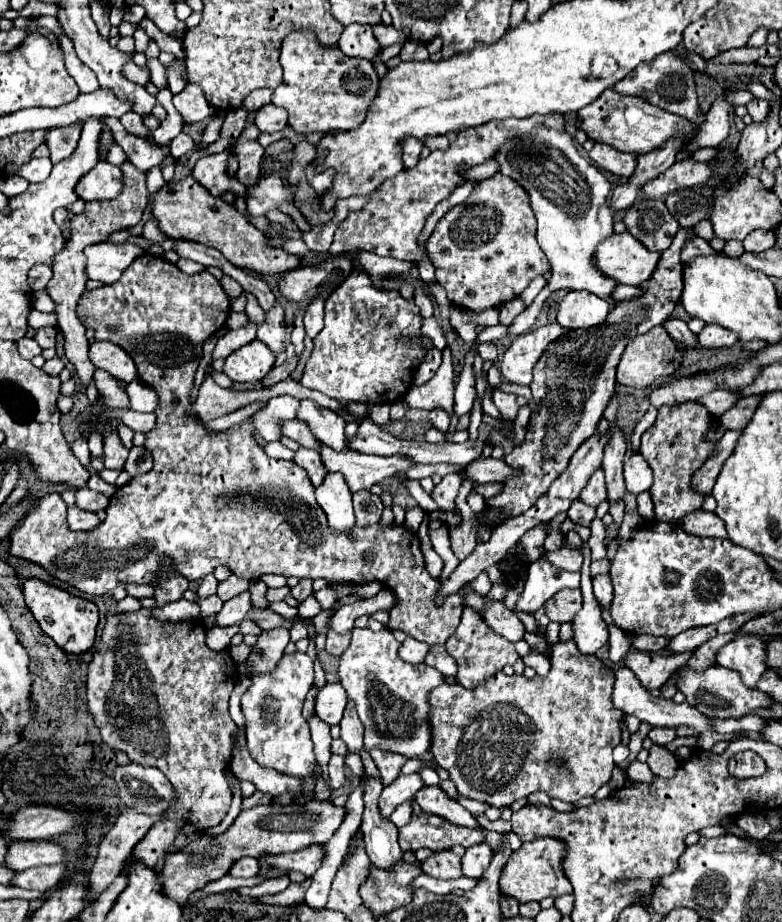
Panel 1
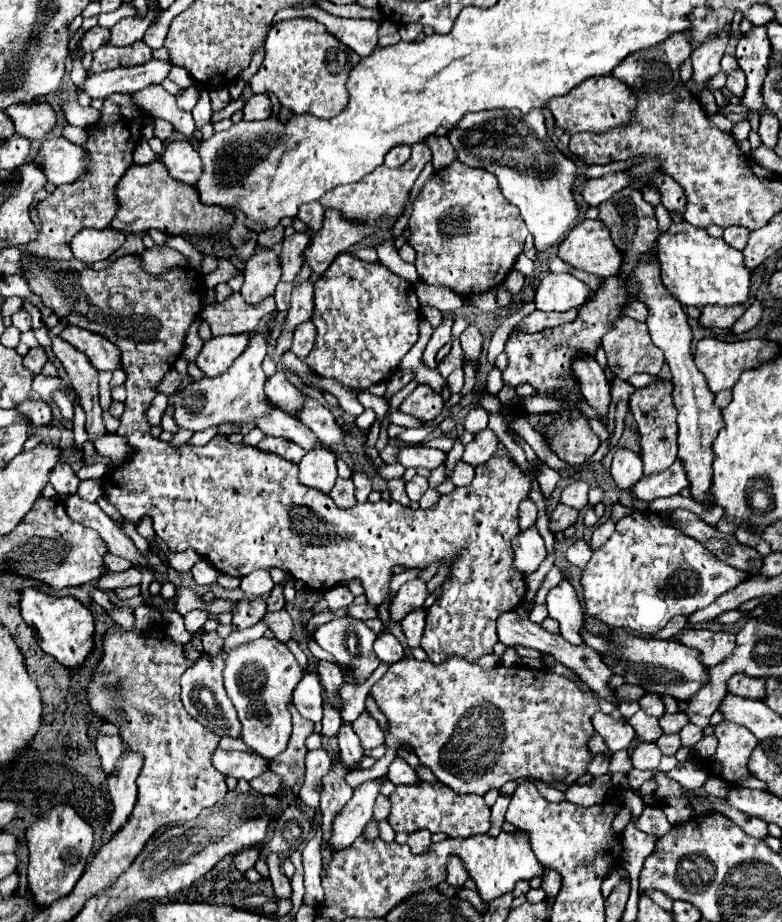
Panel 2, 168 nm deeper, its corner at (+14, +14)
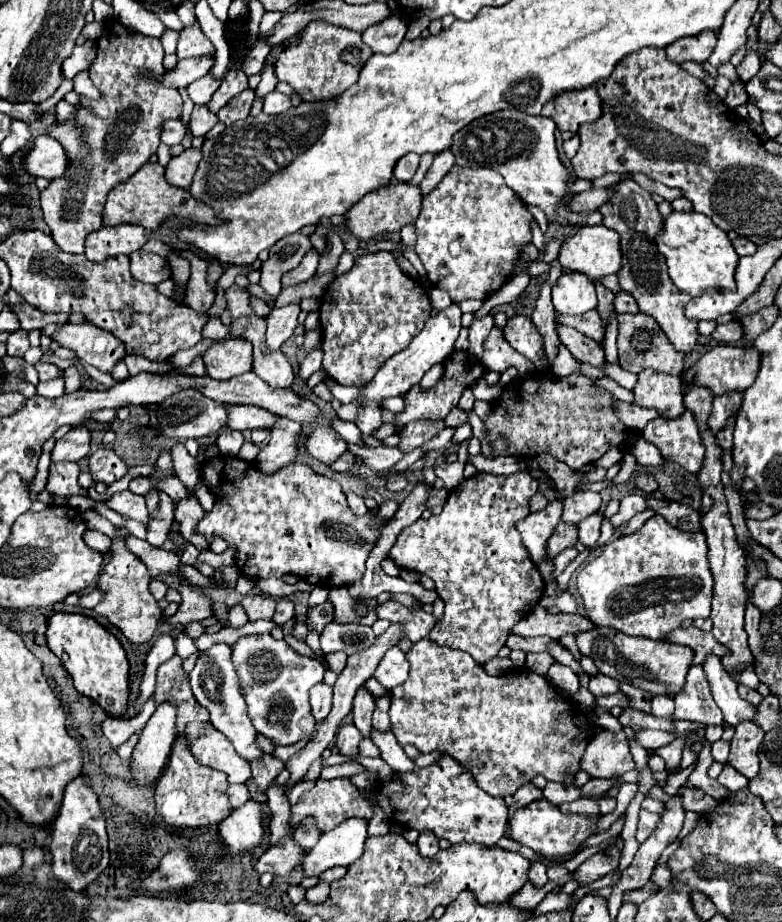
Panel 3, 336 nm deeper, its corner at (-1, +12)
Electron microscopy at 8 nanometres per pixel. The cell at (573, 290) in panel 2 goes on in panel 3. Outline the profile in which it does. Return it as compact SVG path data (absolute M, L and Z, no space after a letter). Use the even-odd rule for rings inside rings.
M580 272L562 274L552 286L552 302L560 314L584 314L598 304L594 282Z

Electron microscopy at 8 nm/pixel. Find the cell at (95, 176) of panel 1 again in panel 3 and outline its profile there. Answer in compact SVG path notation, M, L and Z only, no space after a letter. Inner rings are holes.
M38 136L34 140L34 146L22 160L22 168L26 174L34 178L42 176L48 180L64 174L66 166L68 166L68 160L66 160L64 148L54 138L48 138L48 136Z

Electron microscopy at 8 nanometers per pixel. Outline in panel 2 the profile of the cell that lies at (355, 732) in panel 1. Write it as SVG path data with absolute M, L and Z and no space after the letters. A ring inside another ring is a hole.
M321 660L317 674L319 674L321 682L323 682L325 692L327 692L327 700L331 702L331 706L333 706L335 710L341 710L339 690L341 690L341 686L345 684L345 682L343 682L343 672L341 672L341 668L337 668L337 664L333 664L333 662Z

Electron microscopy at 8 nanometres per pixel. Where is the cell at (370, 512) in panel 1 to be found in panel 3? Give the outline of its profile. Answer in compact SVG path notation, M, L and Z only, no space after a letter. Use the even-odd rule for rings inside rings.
M348 494L348 506L352 508L352 512L356 514L356 516L362 516L362 514L366 514L368 512L368 508L366 508L366 504L364 504L364 498L362 496L356 496L356 494Z

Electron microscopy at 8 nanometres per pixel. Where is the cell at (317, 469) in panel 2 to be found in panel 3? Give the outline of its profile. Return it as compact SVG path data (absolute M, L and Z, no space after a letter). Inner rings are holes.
M318 426L318 428L314 428L306 436L304 446L306 446L306 450L308 450L310 456L318 458L326 466L330 466L332 462L336 462L346 452L346 440L340 438L338 432L332 430L330 426Z

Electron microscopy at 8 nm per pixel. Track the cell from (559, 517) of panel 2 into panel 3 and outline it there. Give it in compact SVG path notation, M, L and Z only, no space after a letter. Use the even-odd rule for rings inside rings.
M560 522L556 526L556 530L552 532L550 540L548 540L548 548L546 548L548 560L554 560L556 554L560 554L562 550L566 550L566 548L570 548L574 544L576 544L576 526Z

